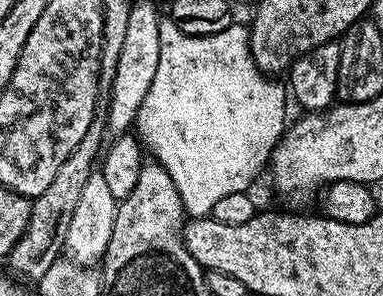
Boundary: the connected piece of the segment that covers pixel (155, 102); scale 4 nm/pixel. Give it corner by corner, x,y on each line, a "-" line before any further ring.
167,21
160,28
160,64
156,64
156,76
152,80
152,88
148,88
148,96
144,96
144,104
140,104
140,112
136,123
136,134
140,139
143,147
152,153
153,161
159,162
172,176
172,184
182,201
183,211
190,218
205,218
213,215
216,203
224,196
232,196
232,192
247,193
251,188
250,185
258,178
258,173
262,169
267,169
271,161
275,148
278,147
278,141
288,129
288,117
286,118
286,98
288,102
288,90
285,85
278,83
277,77
264,74
257,64
250,51
250,32
245,25
238,26
232,24
224,28
224,32
216,32
212,36
192,36
180,32
176,23

